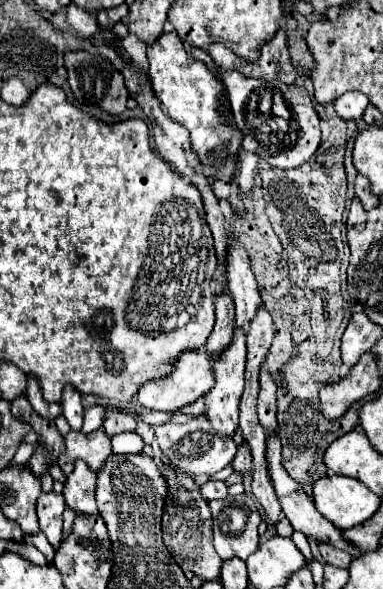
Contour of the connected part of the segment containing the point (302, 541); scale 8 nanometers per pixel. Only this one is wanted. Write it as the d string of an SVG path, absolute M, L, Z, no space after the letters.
M294 531L291 538L298 547L298 549L301 551L301 553L304 555L308 563L312 558L308 538L300 531Z

